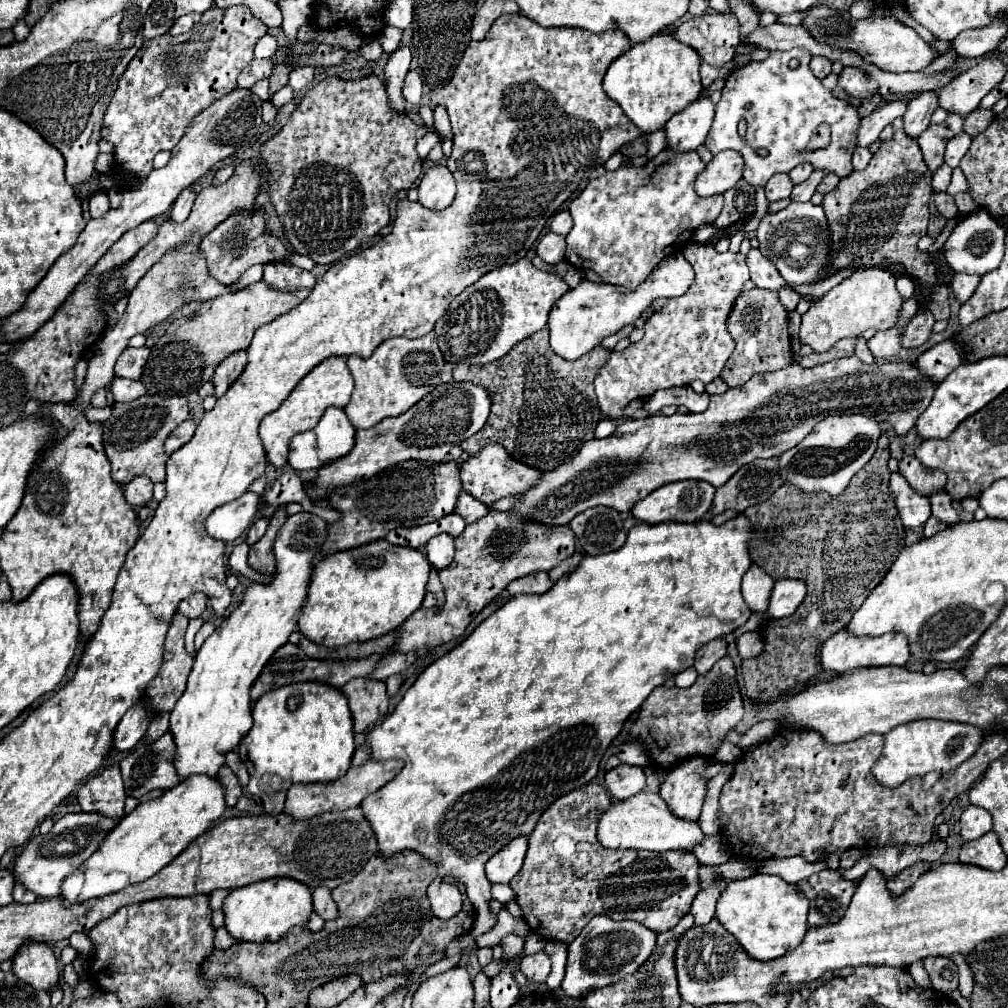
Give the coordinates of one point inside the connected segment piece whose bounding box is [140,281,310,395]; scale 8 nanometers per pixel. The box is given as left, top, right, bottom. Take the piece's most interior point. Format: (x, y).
(186, 355)

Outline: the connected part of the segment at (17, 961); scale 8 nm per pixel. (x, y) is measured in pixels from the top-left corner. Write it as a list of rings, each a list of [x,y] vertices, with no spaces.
[[[24,943],[14,957],[12,971],[18,979],[30,983],[34,989],[44,989],[50,993],[60,985],[56,955],[44,943]]]

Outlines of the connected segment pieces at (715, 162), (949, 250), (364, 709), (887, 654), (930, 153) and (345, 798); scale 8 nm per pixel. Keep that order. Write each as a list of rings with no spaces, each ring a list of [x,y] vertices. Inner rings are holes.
[[[720,151],[698,175],[696,191],[700,197],[724,193],[742,179],[742,171],[742,155],[738,155],[736,151]]]
[[[980,209],[976,213],[970,213],[968,217],[964,217],[954,227],[954,231],[950,233],[950,237],[944,243],[944,257],[946,257],[948,265],[958,273],[986,275],[992,269],[996,269],[1000,265],[1000,261],[1002,261],[1004,235],[1006,235],[1006,231],[984,209]]]
[[[370,677],[350,679],[342,687],[342,693],[348,697],[356,733],[368,731],[378,719],[388,713],[390,703],[384,681],[376,681]]]
[[[838,631],[836,635],[832,635],[824,645],[822,645],[822,651],[820,651],[820,663],[822,663],[822,669],[832,675],[832,677],[838,677],[838,675],[844,675],[848,671],[854,671],[854,669],[862,669],[862,667],[884,667],[884,665],[898,665],[902,667],[910,657],[910,651],[908,651],[908,641],[902,633],[886,633],[882,637],[854,637],[854,635],[846,635],[846,631]]]
[[[952,113],[946,121],[942,121],[938,125],[930,125],[916,139],[930,171],[936,171],[944,163],[944,147],[946,147],[946,143],[950,139],[962,135],[962,131],[964,131],[964,117]]]
[[[390,759],[390,761],[366,761],[356,769],[350,769],[344,777],[330,781],[330,783],[308,783],[308,785],[292,785],[286,793],[286,805],[284,813],[290,815],[292,819],[310,819],[328,811],[344,811],[350,807],[358,807],[364,797],[372,795],[380,787],[384,787],[398,771],[402,769],[402,761]]]

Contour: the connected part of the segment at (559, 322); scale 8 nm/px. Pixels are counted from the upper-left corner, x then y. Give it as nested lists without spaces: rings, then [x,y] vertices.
[[[682,253],[668,255],[658,263],[658,267],[646,277],[646,281],[636,291],[622,291],[620,285],[582,281],[560,297],[548,317],[550,347],[564,359],[578,359],[586,351],[600,345],[600,341],[612,333],[618,333],[624,325],[634,323],[644,309],[648,309],[658,299],[678,297],[688,291],[694,281],[694,271]]]

